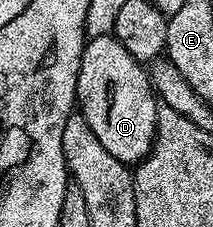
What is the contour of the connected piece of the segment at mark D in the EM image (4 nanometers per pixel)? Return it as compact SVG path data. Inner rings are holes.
M111 34L97 36L84 45L75 93L78 113L93 128L93 136L117 156L117 160L138 164L146 158L155 139L159 106L144 63L137 61Z

